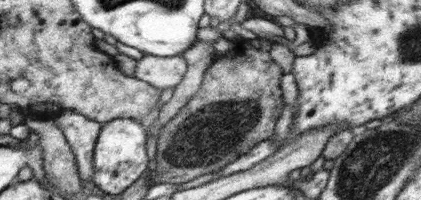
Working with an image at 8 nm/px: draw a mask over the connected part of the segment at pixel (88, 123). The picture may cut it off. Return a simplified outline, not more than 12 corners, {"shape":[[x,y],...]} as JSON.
{"shape":[[71,109],[56,121],[75,153],[81,178],[93,182],[104,127]]}

